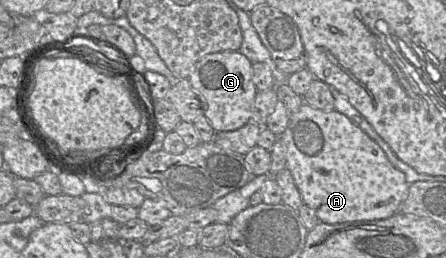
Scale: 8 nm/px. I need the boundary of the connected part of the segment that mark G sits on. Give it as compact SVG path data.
M222 51L204 56L188 77L202 101L203 114L215 132L234 131L251 121L257 89L253 83L251 61L237 51Z

